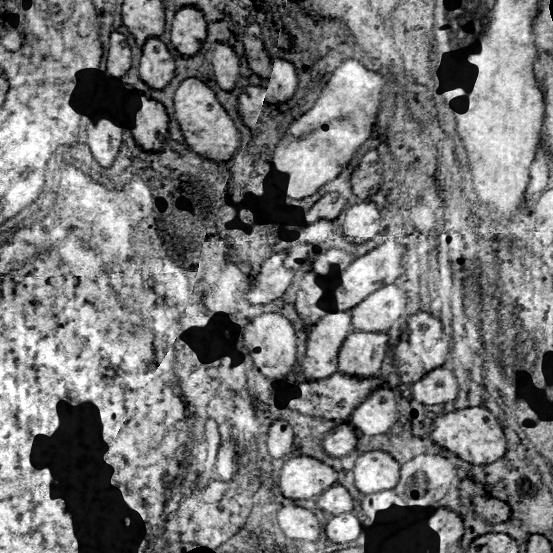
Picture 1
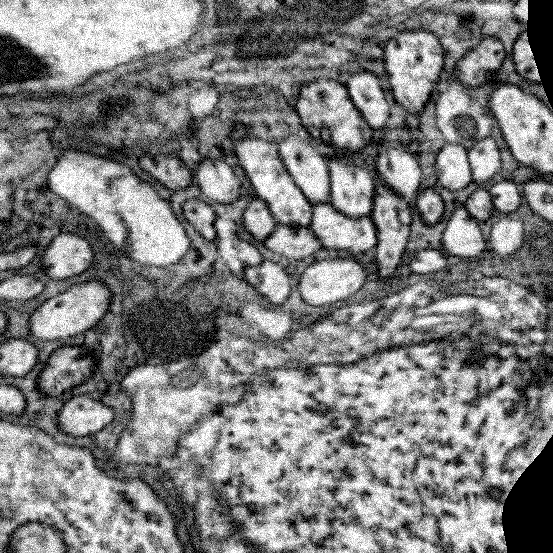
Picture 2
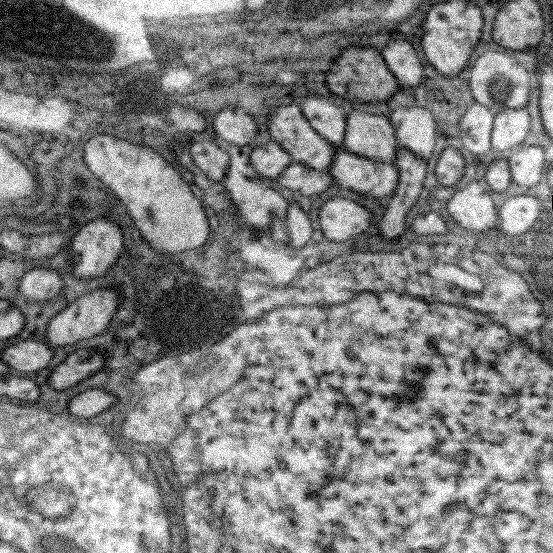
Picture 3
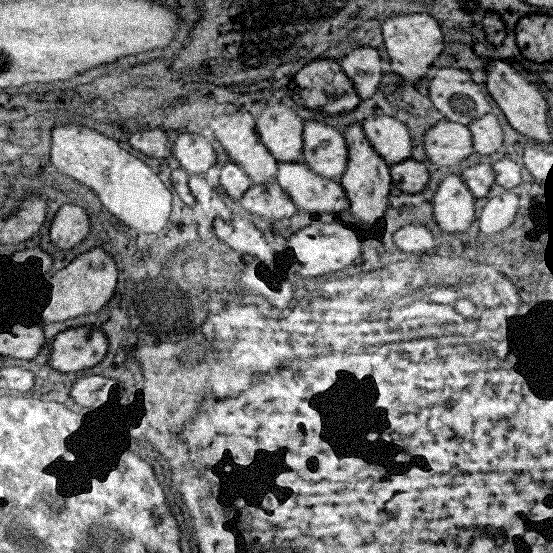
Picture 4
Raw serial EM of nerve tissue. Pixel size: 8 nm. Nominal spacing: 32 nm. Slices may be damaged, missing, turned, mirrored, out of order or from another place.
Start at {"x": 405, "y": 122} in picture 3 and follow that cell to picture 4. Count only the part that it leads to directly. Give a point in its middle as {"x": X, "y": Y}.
{"x": 389, "y": 136}

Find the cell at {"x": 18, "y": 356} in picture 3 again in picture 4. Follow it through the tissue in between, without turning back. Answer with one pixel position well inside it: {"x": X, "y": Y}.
{"x": 24, "y": 342}

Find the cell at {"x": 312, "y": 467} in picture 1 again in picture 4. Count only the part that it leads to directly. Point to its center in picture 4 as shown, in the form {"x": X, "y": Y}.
{"x": 454, "y": 204}

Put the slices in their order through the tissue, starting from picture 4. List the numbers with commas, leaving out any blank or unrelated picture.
4, 1, 2, 3

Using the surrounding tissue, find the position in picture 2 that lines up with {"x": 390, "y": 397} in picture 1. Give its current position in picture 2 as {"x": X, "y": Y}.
{"x": 386, "y": 152}

